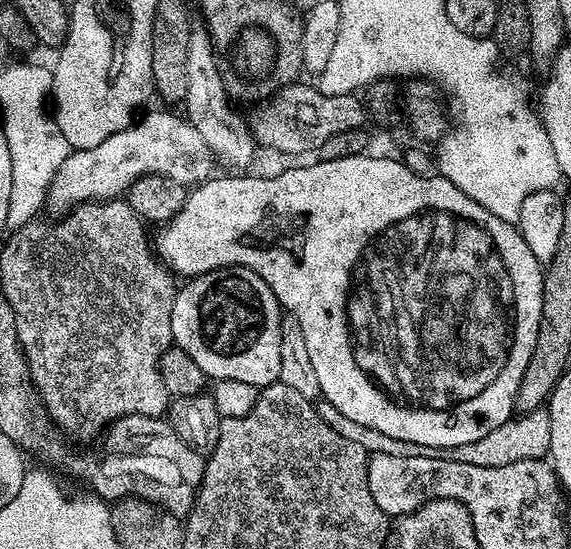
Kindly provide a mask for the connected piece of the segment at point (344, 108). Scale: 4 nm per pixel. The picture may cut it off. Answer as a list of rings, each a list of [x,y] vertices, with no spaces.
[[[303,84],[286,85],[252,108],[255,110],[249,116],[249,130],[262,148],[264,145],[267,149],[299,157],[302,153],[314,154],[329,135],[364,128],[364,102],[355,93],[325,95],[314,84]]]

